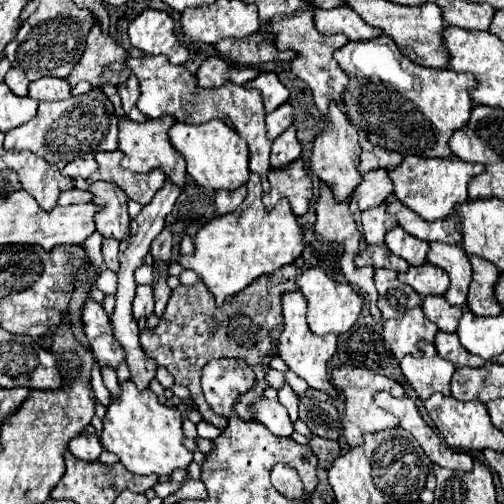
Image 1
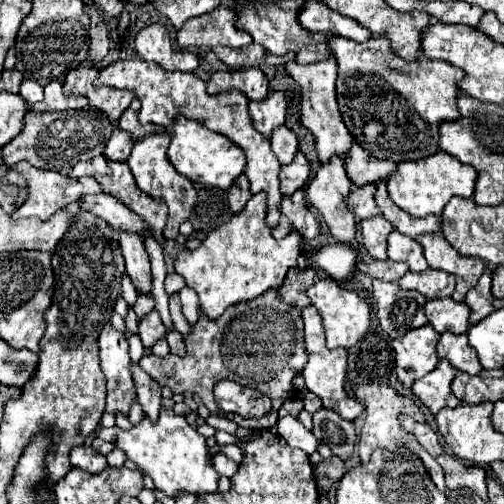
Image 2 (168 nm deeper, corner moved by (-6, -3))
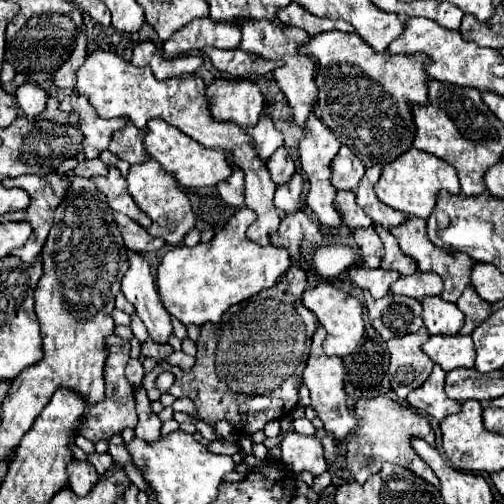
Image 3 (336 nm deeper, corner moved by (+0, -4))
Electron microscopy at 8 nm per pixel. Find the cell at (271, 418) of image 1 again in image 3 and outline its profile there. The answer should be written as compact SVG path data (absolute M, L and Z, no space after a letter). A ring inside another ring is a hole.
M288 434L282 440L282 462L292 472L310 472L314 476L328 470L328 464L322 454L322 442L316 436Z

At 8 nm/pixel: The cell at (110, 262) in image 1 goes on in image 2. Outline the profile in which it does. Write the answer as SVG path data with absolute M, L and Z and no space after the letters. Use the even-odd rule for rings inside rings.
M128 273L122 275L122 295L124 295L124 299L128 301L128 305L134 305L136 297L138 297L138 293L136 293L136 289L134 289L134 283L130 281L130 275L128 275Z

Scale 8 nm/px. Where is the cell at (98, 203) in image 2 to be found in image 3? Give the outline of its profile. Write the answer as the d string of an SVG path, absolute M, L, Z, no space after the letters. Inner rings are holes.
M112 212L112 214L114 214L116 224L118 224L120 232L122 232L124 244L126 244L130 250L142 254L142 252L156 252L156 250L160 250L160 248L164 246L164 240L162 240L162 238L150 236L140 224L132 222L128 216L116 214L116 212Z

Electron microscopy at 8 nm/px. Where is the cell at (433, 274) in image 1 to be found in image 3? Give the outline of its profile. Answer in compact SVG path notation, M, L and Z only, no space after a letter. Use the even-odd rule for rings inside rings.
M414 272L410 276L400 276L390 290L394 294L404 294L410 298L418 298L422 300L424 296L438 296L442 292L444 284L440 280L438 274L432 272Z

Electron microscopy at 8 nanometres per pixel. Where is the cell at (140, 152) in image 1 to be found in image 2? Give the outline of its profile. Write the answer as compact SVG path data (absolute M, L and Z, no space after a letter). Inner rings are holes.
M164 131L164 133L152 133L150 137L142 137L142 141L136 141L134 147L132 147L132 155L128 157L128 165L130 165L130 171L136 179L136 185L152 195L152 197L162 197L170 209L170 215L168 215L168 223L164 227L164 237L166 239L174 239L178 237L178 225L182 221L188 219L194 203L196 203L196 189L194 189L194 183L188 179L188 177L182 177L182 173L178 173L174 169L174 165L170 165L170 159L166 157L166 145L170 143L170 137L172 133L170 131Z

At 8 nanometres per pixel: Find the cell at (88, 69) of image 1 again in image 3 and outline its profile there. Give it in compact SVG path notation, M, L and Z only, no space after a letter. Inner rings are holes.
M74 96L74 112L80 116L80 130L84 134L84 154L88 160L98 158L102 150L108 148L112 134L126 124L126 118L112 118L104 120L96 114L96 110L90 106L88 98L84 96Z

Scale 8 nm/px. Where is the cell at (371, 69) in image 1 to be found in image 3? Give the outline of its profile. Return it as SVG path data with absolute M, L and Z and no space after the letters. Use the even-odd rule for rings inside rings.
M322 32L298 48L300 54L318 62L316 112L324 124L346 144L364 166L388 164L412 148L414 120L412 106L428 104L424 54L378 54L358 34Z

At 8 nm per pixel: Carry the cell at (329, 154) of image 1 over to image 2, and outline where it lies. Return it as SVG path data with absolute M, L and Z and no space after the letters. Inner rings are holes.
M334 59L320 61L320 63L310 63L310 65L298 65L290 61L286 65L288 73L296 79L302 91L302 125L312 131L316 137L316 153L322 163L330 161L332 157L346 157L346 151L354 143L350 131L346 129L340 109L338 109L338 99L336 99L336 77L338 77L338 67Z

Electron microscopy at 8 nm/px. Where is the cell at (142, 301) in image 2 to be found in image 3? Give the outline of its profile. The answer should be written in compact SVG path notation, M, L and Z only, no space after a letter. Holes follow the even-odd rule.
M134 314L132 316L132 324L130 324L130 328L132 328L132 332L134 332L134 336L138 338L138 342L142 344L142 342L146 342L150 336L148 336L148 330L146 330L146 326L142 324L142 320Z

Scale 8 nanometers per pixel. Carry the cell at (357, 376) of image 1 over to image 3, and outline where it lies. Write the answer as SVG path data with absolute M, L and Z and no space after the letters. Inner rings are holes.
M386 396L360 398L356 402L356 416L358 416L360 422L358 422L356 430L350 434L348 446L346 446L346 464L348 464L348 470L352 472L356 482L364 484L366 478L376 474L384 462L390 462L390 464L400 464L402 468L412 470L416 476L424 478L426 482L430 482L434 486L440 484L438 478L434 476L434 472L414 452L414 448L410 444L412 438L422 438L426 442L436 442L432 426L430 426L426 416L422 416L416 410L412 410L410 406L394 402Z

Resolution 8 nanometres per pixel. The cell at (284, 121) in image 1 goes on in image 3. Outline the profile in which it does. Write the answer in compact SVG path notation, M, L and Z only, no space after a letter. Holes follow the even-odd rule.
M284 146L278 148L278 150L270 156L270 160L266 162L266 166L268 166L268 170L270 170L270 176L272 176L274 184L278 184L278 186L286 184L288 178L292 178L292 174L296 172L294 160L290 158L290 154L288 154L288 150L286 150Z

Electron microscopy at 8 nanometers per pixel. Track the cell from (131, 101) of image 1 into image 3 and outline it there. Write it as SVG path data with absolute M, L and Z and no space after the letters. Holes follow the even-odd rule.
M128 120L124 128L116 130L108 150L116 154L120 160L126 160L130 164L142 164L148 160L148 154L142 146L142 138L144 134L140 134L140 128L136 128L132 120Z

